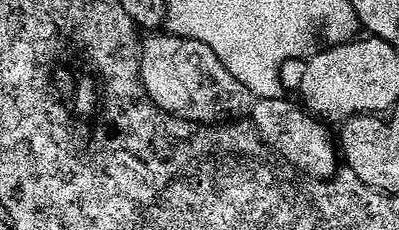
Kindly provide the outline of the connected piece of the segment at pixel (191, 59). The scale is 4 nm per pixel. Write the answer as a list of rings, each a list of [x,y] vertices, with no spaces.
[[[165,29],[155,30],[141,40],[138,60],[146,95],[161,111],[197,123],[230,121],[238,110],[248,103],[248,92],[228,69],[224,69],[220,57],[192,37],[172,35]]]

